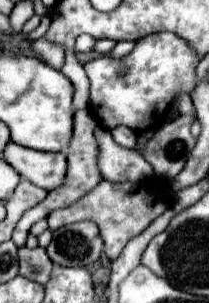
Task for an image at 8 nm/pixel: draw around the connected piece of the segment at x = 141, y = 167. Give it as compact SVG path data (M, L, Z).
M98 126L94 135L100 143L98 167L100 167L100 173L104 179L114 181L114 183L124 183L124 181L138 183L154 173L150 163L136 149L118 147L118 143L114 143L108 129Z

